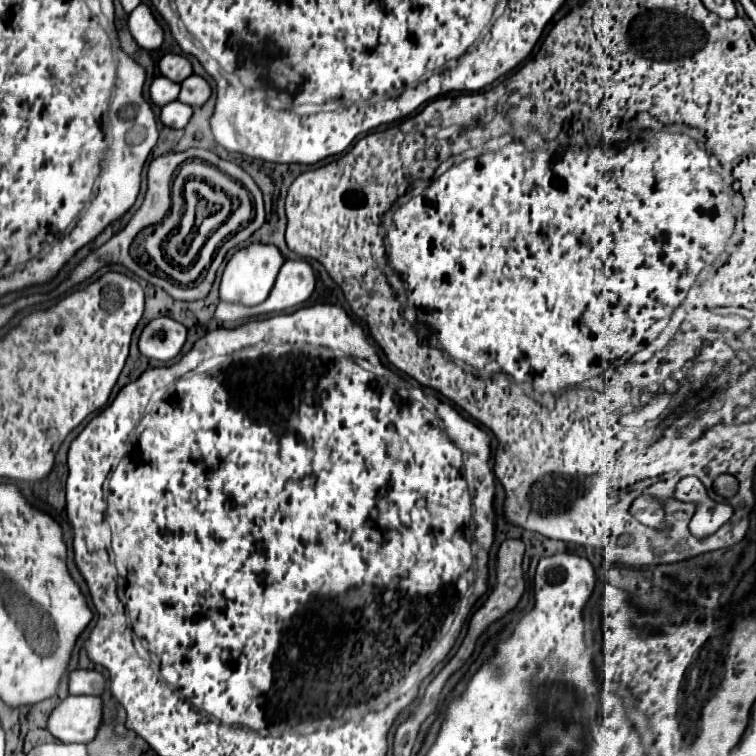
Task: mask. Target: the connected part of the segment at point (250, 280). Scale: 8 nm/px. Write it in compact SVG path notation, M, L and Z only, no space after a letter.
M252 243L244 249L238 249L224 269L222 283L220 283L220 299L230 301L230 303L242 303L242 305L262 303L268 297L268 293L272 291L276 275L280 271L280 267L284 265L284 261L286 259L282 257L282 253L278 251L276 245Z

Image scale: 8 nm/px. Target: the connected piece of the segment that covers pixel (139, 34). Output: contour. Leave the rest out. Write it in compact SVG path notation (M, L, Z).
M138 5L132 13L130 13L130 19L128 19L128 27L130 27L130 33L132 37L136 39L136 43L142 47L142 49L148 49L148 51L154 51L162 45L164 41L164 29L160 27L160 23L154 19L152 11L148 9L148 5Z

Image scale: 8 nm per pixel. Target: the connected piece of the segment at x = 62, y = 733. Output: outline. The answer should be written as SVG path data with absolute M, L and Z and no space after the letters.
M68 697L48 719L50 733L62 743L90 743L94 741L102 723L100 697Z

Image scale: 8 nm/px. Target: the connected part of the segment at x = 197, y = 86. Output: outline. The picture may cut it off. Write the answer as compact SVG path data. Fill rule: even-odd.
M190 75L188 79L182 81L182 91L178 99L190 107L202 107L212 95L212 87L208 81L200 75Z

